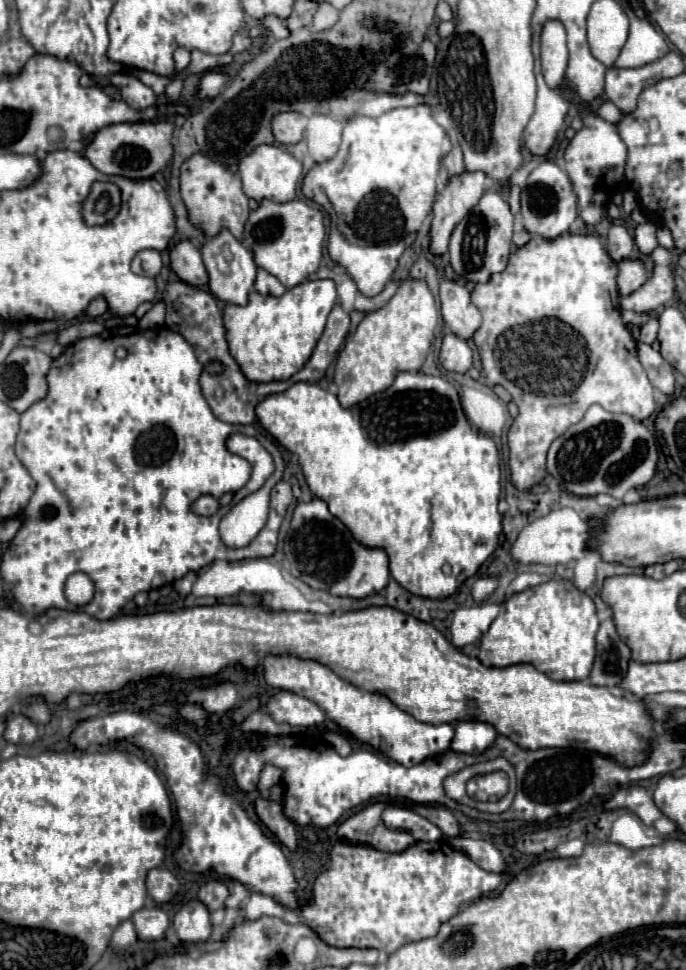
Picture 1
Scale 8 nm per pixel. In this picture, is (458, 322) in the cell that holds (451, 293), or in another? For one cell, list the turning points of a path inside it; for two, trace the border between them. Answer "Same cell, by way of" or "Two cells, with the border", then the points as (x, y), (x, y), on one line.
Same cell, by way of (457, 322)

